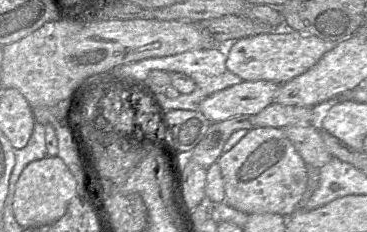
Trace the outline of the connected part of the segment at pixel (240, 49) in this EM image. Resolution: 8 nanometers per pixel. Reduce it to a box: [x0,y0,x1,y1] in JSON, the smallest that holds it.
[226,28,336,84]

